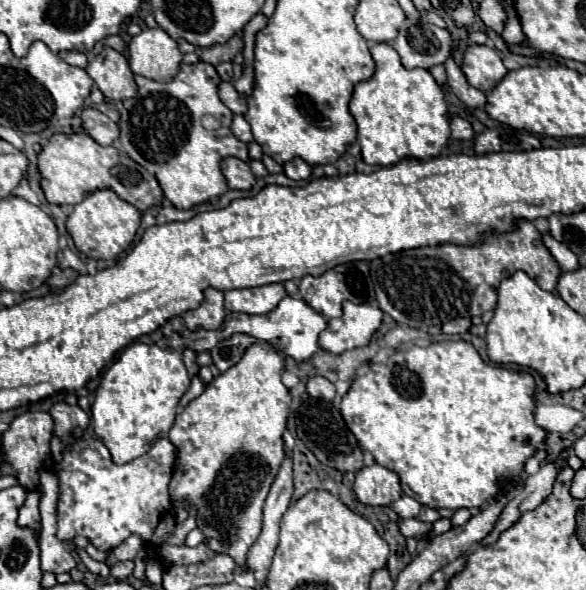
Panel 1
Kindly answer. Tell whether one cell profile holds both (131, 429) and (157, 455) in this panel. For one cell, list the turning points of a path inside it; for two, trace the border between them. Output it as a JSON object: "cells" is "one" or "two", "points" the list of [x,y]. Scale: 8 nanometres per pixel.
{"cells":"two","points":[[93,435],[104,442],[109,450],[108,456],[119,465],[127,464],[140,456],[144,456],[152,448],[156,440],[168,437]]}

